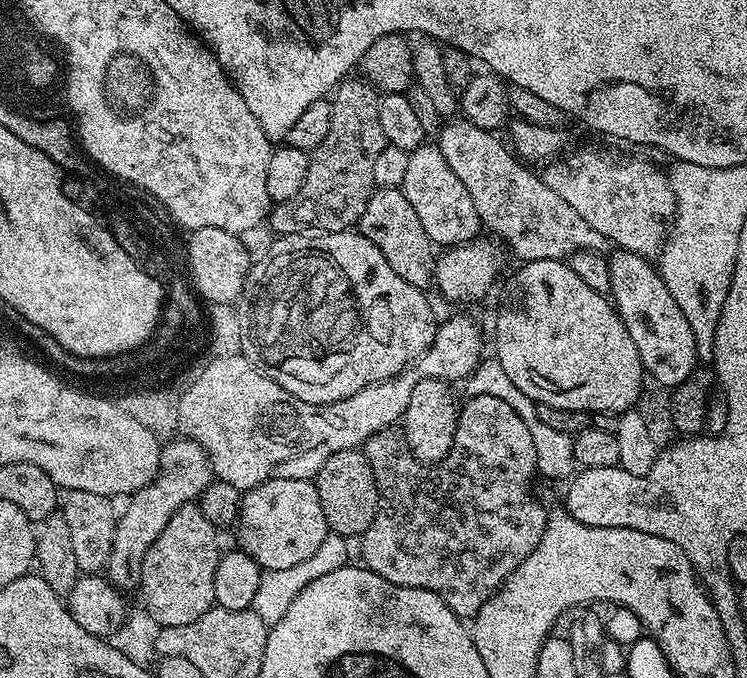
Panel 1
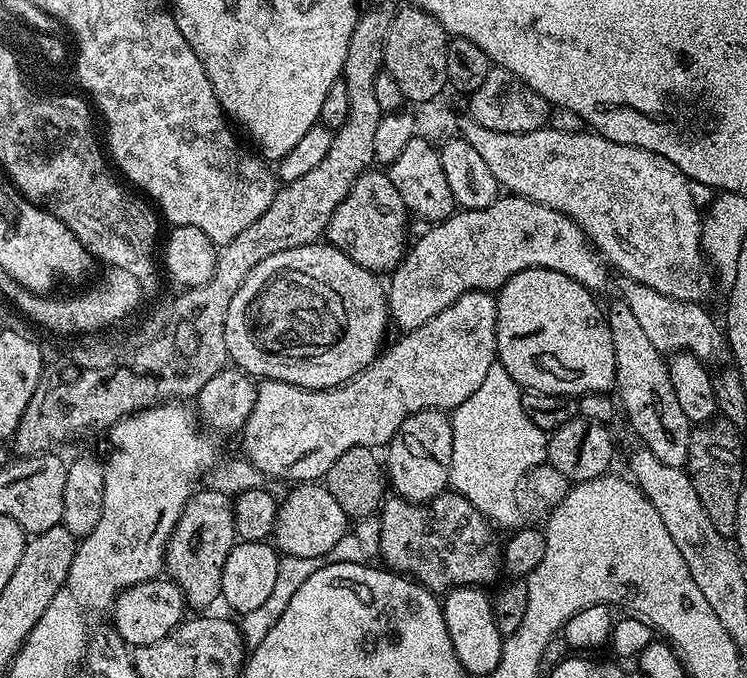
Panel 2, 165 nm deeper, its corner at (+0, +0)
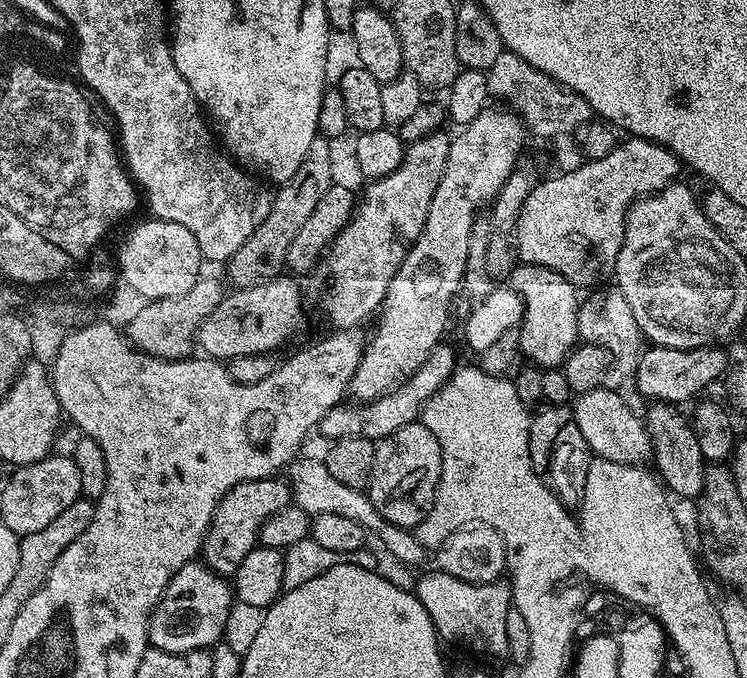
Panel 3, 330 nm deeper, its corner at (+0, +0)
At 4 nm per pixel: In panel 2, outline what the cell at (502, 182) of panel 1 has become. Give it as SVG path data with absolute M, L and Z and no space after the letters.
M620 276L620 292L623 303L629 304L630 311L633 312L634 318L638 318L642 330L654 346L665 354L687 354L697 356L701 362L715 366L720 364L730 356L728 346L728 337L725 331L716 326L715 320L711 314L704 309L705 305L700 302L691 300L675 300L666 294L658 294L650 286L638 282L629 276Z

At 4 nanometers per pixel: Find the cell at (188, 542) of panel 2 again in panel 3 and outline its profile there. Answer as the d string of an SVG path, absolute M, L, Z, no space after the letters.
M284 478L251 480L234 486L216 503L214 518L204 535L202 562L211 572L225 578L235 577L242 558L257 547L260 528L268 518L278 514L292 500L292 489Z

